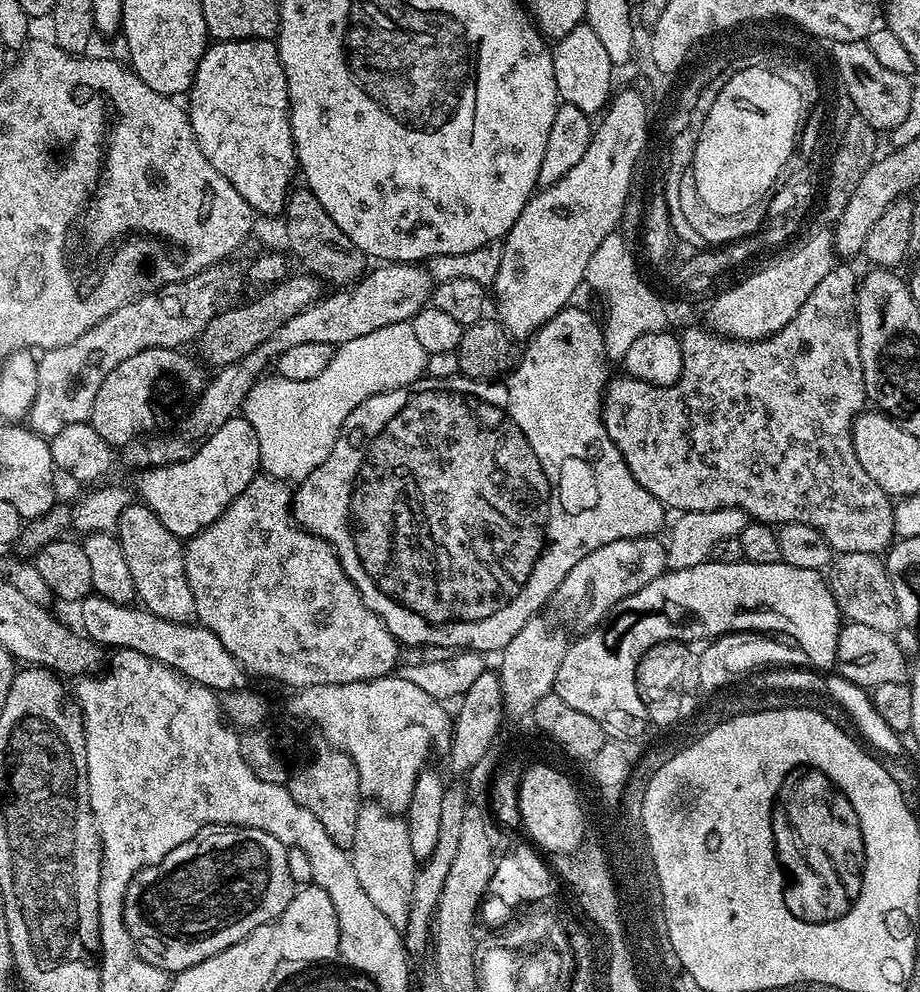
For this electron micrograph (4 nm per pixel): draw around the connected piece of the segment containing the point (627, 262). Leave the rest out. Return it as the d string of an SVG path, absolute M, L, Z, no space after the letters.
M620 234L607 236L602 246L594 250L594 258L590 258L584 275L585 280L591 278L592 284L596 284L596 287L610 289L608 298L611 305L611 319L602 320L604 350L608 354L613 354L612 352L623 354L626 350L630 350L630 346L634 346L634 342L638 342L638 338L642 338L642 332L654 334L654 329L664 324L664 312L661 311L660 304L653 299L648 288L637 280L632 259L629 259L628 252L624 249L627 242L629 241Z

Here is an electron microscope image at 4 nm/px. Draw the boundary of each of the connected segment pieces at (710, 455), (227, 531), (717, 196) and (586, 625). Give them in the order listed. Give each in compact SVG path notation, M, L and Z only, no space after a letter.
M837 263L810 290L810 298L802 302L802 310L782 326L772 336L765 340L732 340L713 332L711 327L702 326L697 331L679 334L682 346L682 374L678 382L670 386L654 388L638 378L627 374L613 375L604 390L604 401L600 407L602 422L606 426L606 434L610 434L610 442L618 446L626 466L630 466L630 474L664 504L665 509L673 513L701 512L702 510L722 510L737 508L742 510L753 521L783 526L785 524L801 524L814 526L822 538L831 546L833 553L849 552L850 554L884 554L892 547L896 531L894 530L894 504L887 494L862 470L862 462L858 462L858 454L854 454L852 427L856 417L866 408L866 393L864 391L864 375L862 374L862 354L858 346L858 318L856 317L856 289L858 287L857 273L847 268L847 263Z
M258 474L250 482L234 502L222 513L214 523L206 526L196 536L187 537L184 544L184 566L186 568L186 582L190 582L190 594L194 594L196 603L196 620L203 627L209 628L230 650L232 657L243 666L245 673L256 676L265 676L268 680L277 680L280 684L289 684L289 689L299 690L310 686L326 686L327 684L349 684L382 678L397 671L401 663L400 641L393 638L390 630L382 622L380 616L375 616L362 602L358 590L350 582L350 578L342 570L336 551L325 540L311 536L299 524L290 519L290 505L293 493L288 492L289 485L283 480L274 480L267 474Z
M754 67L752 69L742 69L741 72L734 74L722 87L721 92L714 98L714 104L710 107L709 113L706 114L704 125L701 128L701 134L697 138L697 144L692 152L692 160L690 159L690 175L696 179L698 186L698 198L702 198L702 202L706 202L706 206L710 206L710 210L714 210L714 214L742 214L745 208L748 208L753 202L761 199L761 190L766 186L767 180L772 180L774 175L774 166L778 166L782 162L782 157L788 155L788 144L790 138L796 129L796 123L800 121L800 100L798 90L794 86L790 86L790 82L786 82L786 78L772 71L771 67Z
M639 536L638 538L622 538L618 542L606 542L606 546L598 546L562 582L556 590L554 604L560 607L561 616L579 630L591 630L601 623L630 594L638 594L642 586L650 586L654 578L658 578L666 570L664 559L665 541L656 536Z

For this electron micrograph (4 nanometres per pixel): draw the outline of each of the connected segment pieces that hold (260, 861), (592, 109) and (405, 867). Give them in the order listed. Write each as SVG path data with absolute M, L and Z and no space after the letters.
M235 826L203 828L201 832L194 834L194 838L190 838L190 842L182 842L182 846L170 850L170 854L166 854L166 858L162 858L162 862L152 864L149 868L143 868L130 882L124 899L124 921L126 922L126 930L130 930L130 938L136 944L138 954L143 960L150 962L150 966L158 966L164 972L175 974L190 966L198 966L198 962L206 962L206 958L226 950L226 946L234 946L258 926L277 920L286 910L286 906L290 906L290 902L295 898L298 891L298 886L290 878L290 865L286 863L287 857L288 849L285 848L284 844L278 842L278 838L274 838L262 830Z
M585 22L574 26L570 34L555 41L551 49L557 97L563 103L582 110L590 117L603 113L614 95L614 87L612 88L614 66L610 62L610 54L606 54L602 47L598 34L594 34L591 26Z
M375 802L361 803L358 810L358 826L354 826L354 842L350 849L358 883L366 895L390 922L403 930L410 918L414 878L418 862L414 850L410 850L410 830L403 815L389 812Z

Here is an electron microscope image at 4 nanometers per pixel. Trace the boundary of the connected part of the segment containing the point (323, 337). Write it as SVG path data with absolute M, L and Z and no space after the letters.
M384 262L374 268L347 290L333 291L336 292L333 296L325 295L306 310L302 310L302 314L294 314L294 318L278 326L278 330L274 330L274 334L270 334L270 338L266 338L266 342L262 342L258 350L246 354L246 358L219 369L215 373L216 377L213 380L211 377L205 383L177 432L172 432L169 436L152 436L149 440L129 440L122 448L125 462L136 468L135 470L147 470L190 458L190 454L196 452L198 445L211 432L218 430L218 426L222 426L222 422L226 422L231 416L237 415L253 381L267 373L270 365L286 350L291 350L301 342L326 342L333 346L354 342L354 338L362 338L362 334L374 334L374 330L382 330L382 326L411 321L412 317L417 316L429 303L434 281L428 275L427 267L416 262Z

